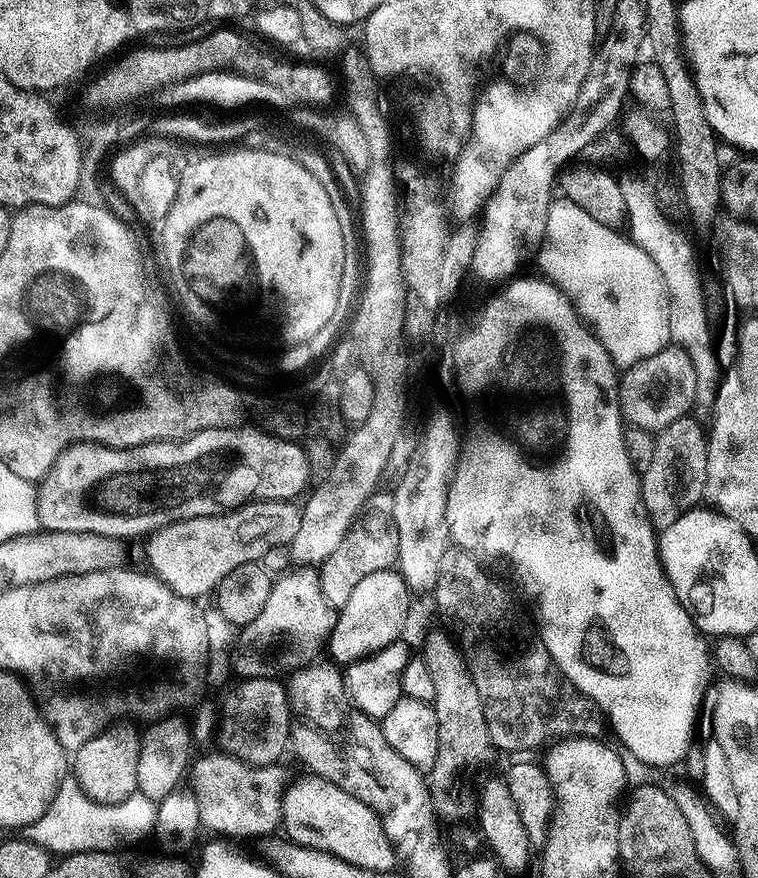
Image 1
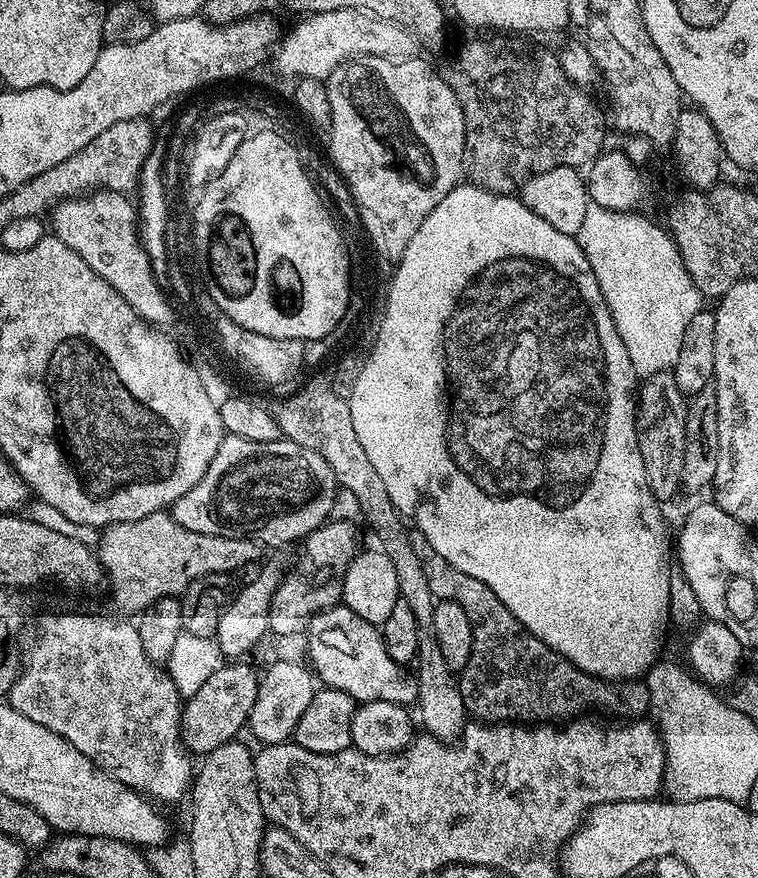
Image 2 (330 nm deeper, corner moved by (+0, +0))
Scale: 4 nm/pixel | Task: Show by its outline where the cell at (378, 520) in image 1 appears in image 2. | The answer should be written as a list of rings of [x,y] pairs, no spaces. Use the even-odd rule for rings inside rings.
[[[329,519],[319,524],[309,536],[304,537],[300,557],[296,565],[285,571],[280,585],[274,590],[268,615],[268,630],[274,637],[292,636],[295,632],[303,633],[308,626],[308,619],[322,610],[341,603],[344,575],[352,559],[358,555],[356,548],[356,524],[338,522]]]

